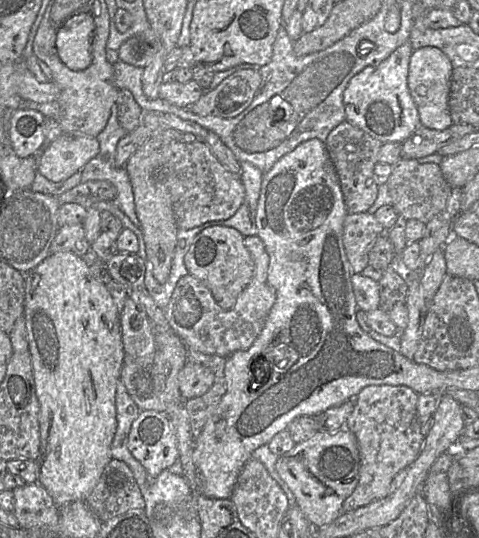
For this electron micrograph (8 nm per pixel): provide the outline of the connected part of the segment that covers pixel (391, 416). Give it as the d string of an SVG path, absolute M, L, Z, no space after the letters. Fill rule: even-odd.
M371 385L363 388L354 399L354 409L347 419L345 429L351 431L357 440L360 453L359 481L353 493L343 502L342 512L354 511L375 500L385 498L395 476L413 463L424 444L425 436L417 418L419 394L407 386Z

